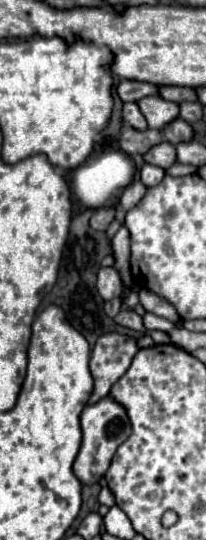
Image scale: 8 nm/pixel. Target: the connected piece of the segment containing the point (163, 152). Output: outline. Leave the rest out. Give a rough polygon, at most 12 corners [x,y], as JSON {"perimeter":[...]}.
{"perimeter":[[169,142],[153,146],[145,162],[163,170],[177,162],[175,146]]}

